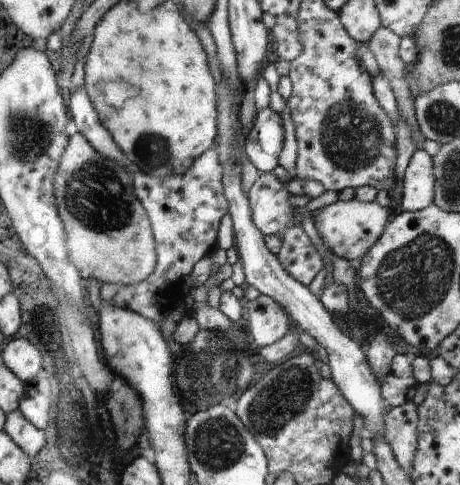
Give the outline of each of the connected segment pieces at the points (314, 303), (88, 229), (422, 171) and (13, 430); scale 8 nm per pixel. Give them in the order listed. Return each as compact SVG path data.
M220 71L220 82L216 83L217 99L217 138L213 147L218 152L218 160L222 164L224 174L222 175L222 188L224 196L229 206L236 238L234 246L236 247L239 259L241 260L246 285L254 286L262 295L273 297L282 308L286 309L290 318L294 320L296 327L305 330L316 340L324 350L326 350L331 368L331 379L337 383L337 387L345 395L346 400L353 404L358 410L358 414L363 418L361 425L368 432L366 436L374 441L374 438L384 437L384 418L386 418L386 402L382 398L381 386L378 386L376 376L372 374L368 360L366 360L366 351L350 336L346 336L332 320L332 315L322 306L320 299L314 296L313 292L307 286L292 278L278 260L277 255L271 253L264 242L264 235L254 226L252 222L252 212L248 198L242 190L241 172L236 170L236 154L234 154L234 144L236 144L236 120L239 120L239 104L234 100L236 88L230 88L230 84L224 80L222 71Z
M74 130L70 135L70 148L66 148L66 160L62 160L62 168L58 170L58 208L62 208L62 220L66 220L66 228L70 228L70 250L68 252L74 252L74 264L77 265L78 270L82 272L82 276L85 276L88 280L97 279L100 283L112 283L120 284L124 286L130 286L132 284L138 284L150 276L154 272L157 264L157 254L154 235L150 221L146 210L138 198L134 196L134 190L132 190L133 180L130 173L124 166L120 166L117 161L113 161L109 157L102 156L101 153L90 144L89 140L86 140L85 136L82 136L77 130Z
M417 148L407 166L403 179L401 207L417 211L432 204L435 195L433 160L422 148Z
M18 410L7 414L3 430L21 445L21 449L30 458L36 457L36 454L46 444L44 431L30 424L30 421L26 420L26 417L22 416L22 413Z

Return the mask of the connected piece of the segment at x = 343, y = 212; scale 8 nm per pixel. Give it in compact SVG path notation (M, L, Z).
M358 199L348 201L336 201L320 208L318 215L314 215L314 226L318 230L320 238L328 244L333 254L351 261L368 254L388 226L388 216L391 210L384 208L378 202L362 202Z

